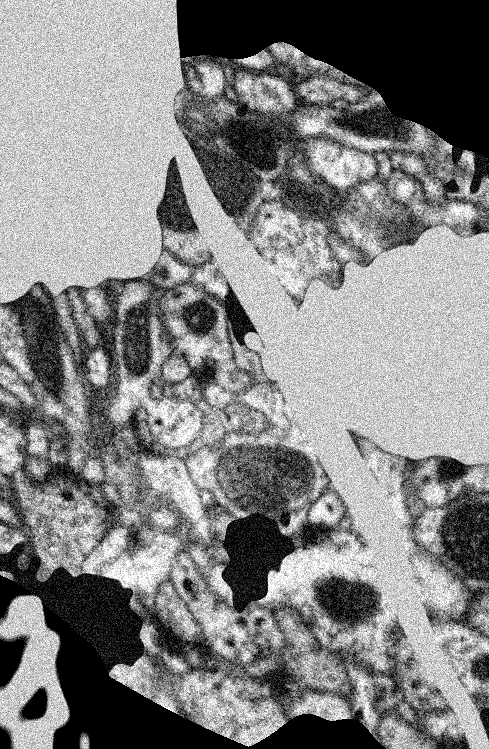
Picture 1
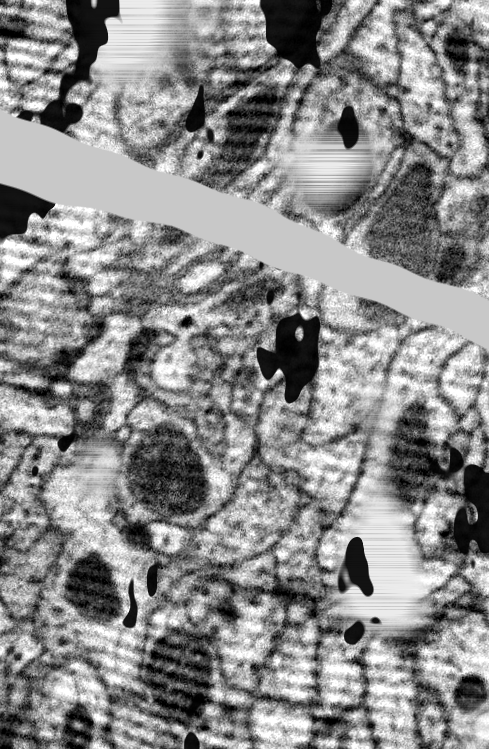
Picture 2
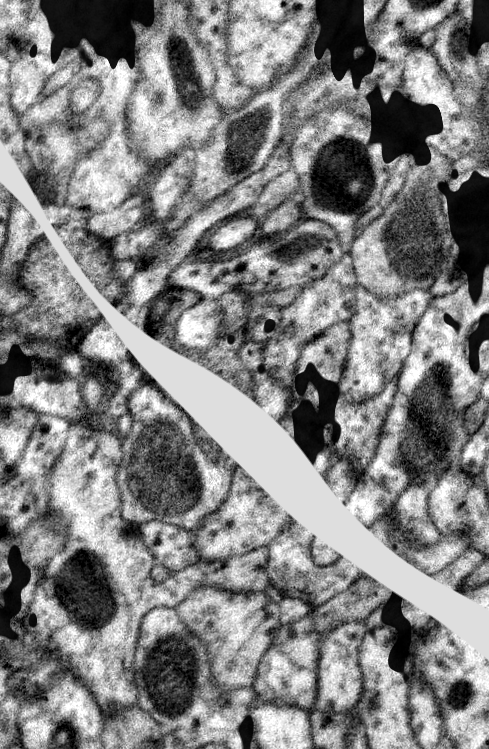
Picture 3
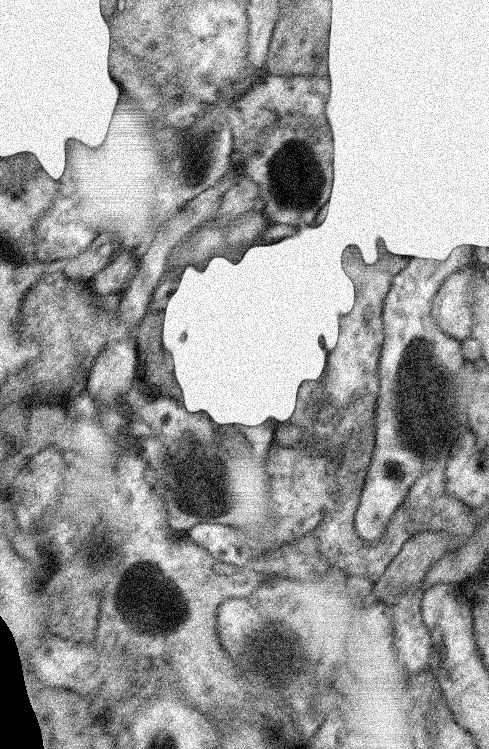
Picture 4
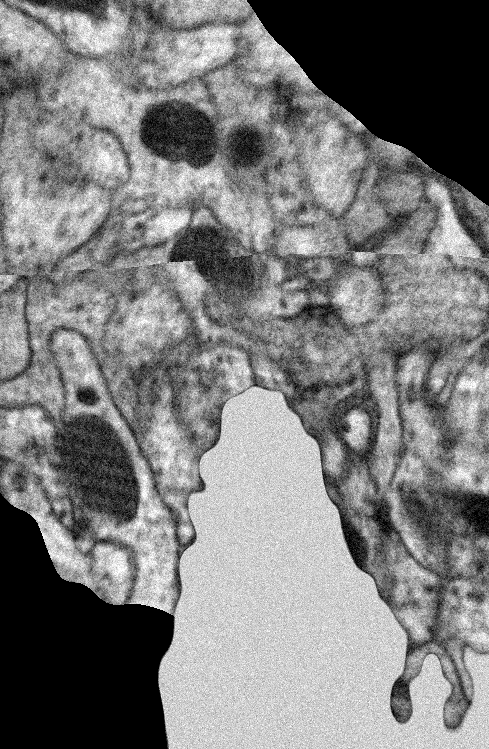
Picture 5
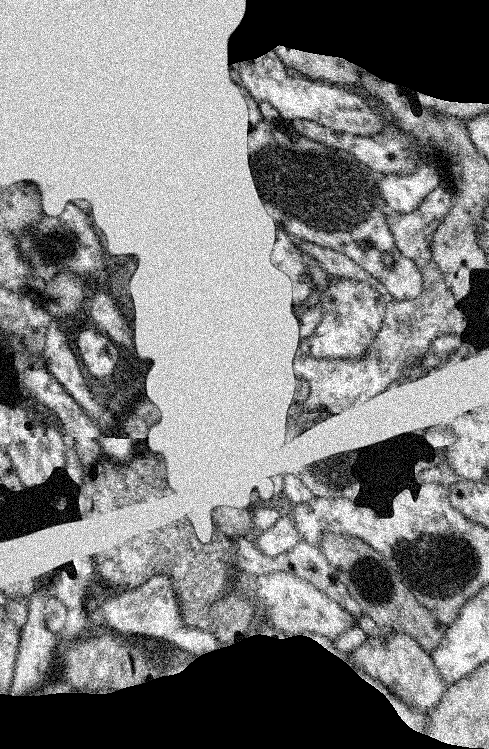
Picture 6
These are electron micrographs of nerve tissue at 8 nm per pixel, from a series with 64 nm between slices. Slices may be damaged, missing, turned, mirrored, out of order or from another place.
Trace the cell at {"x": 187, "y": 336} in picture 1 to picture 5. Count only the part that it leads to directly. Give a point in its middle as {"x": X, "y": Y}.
{"x": 229, "y": 369}

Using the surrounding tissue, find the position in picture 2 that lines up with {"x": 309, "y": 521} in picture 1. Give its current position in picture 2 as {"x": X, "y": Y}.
{"x": 146, "y": 524}

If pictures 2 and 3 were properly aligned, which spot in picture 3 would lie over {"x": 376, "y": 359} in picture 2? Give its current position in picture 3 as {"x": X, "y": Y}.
{"x": 403, "y": 319}

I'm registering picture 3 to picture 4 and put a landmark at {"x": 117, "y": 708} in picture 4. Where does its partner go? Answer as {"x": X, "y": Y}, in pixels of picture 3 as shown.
{"x": 31, "y": 691}

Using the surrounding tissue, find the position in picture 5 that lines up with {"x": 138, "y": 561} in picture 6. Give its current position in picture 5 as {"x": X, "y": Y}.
{"x": 459, "y": 289}

